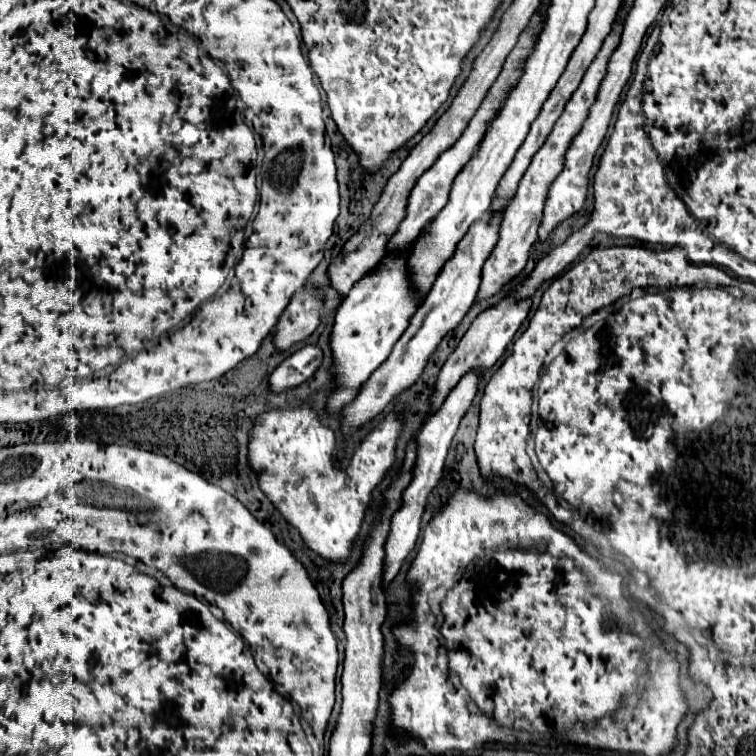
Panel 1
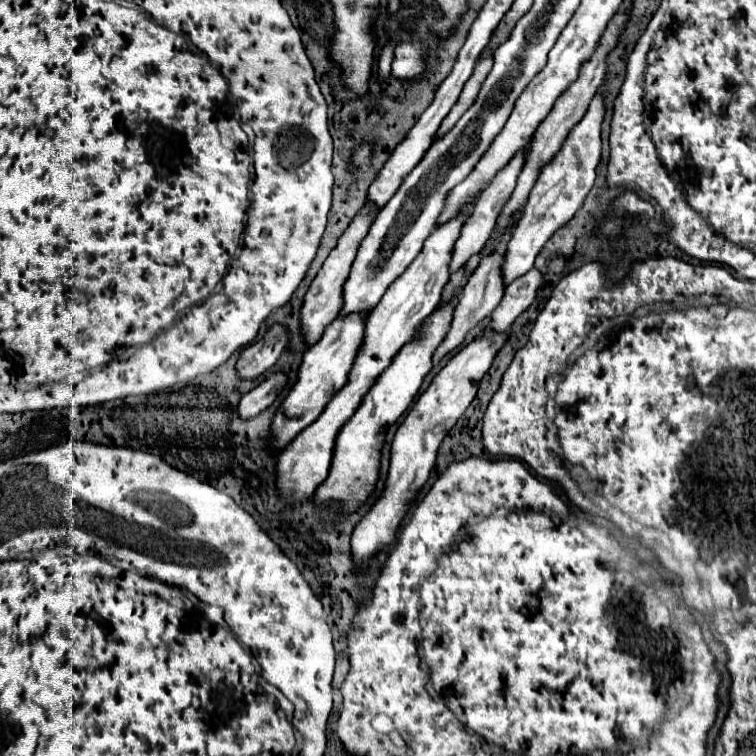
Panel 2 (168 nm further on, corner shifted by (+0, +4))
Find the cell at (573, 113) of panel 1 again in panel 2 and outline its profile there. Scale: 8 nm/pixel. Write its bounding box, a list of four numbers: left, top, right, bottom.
[433,209,525,363]

